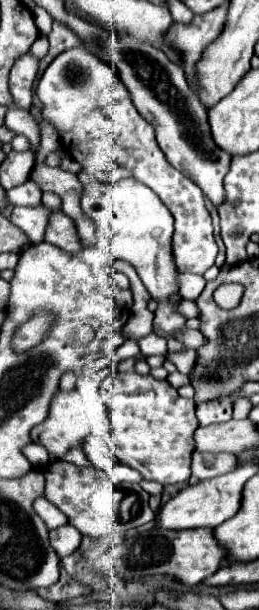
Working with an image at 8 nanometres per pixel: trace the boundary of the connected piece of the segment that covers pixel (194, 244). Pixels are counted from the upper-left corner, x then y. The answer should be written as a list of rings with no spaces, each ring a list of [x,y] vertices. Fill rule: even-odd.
[[[78,46],[56,56],[56,60],[42,74],[36,94],[42,102],[42,114],[60,132],[62,148],[78,164],[82,164],[82,170],[86,170],[100,182],[118,182],[120,178],[132,176],[158,194],[158,198],[170,208],[174,216],[174,256],[178,256],[178,268],[182,268],[182,272],[204,274],[214,264],[218,256],[218,246],[212,236],[212,218],[210,212],[206,210],[202,190],[190,178],[186,178],[182,172],[170,166],[170,162],[158,148],[158,142],[154,138],[154,128],[136,112],[130,94],[122,84],[122,80],[118,78],[116,70],[110,64],[102,62],[100,58],[94,58],[90,52],[86,52],[84,46]]]

